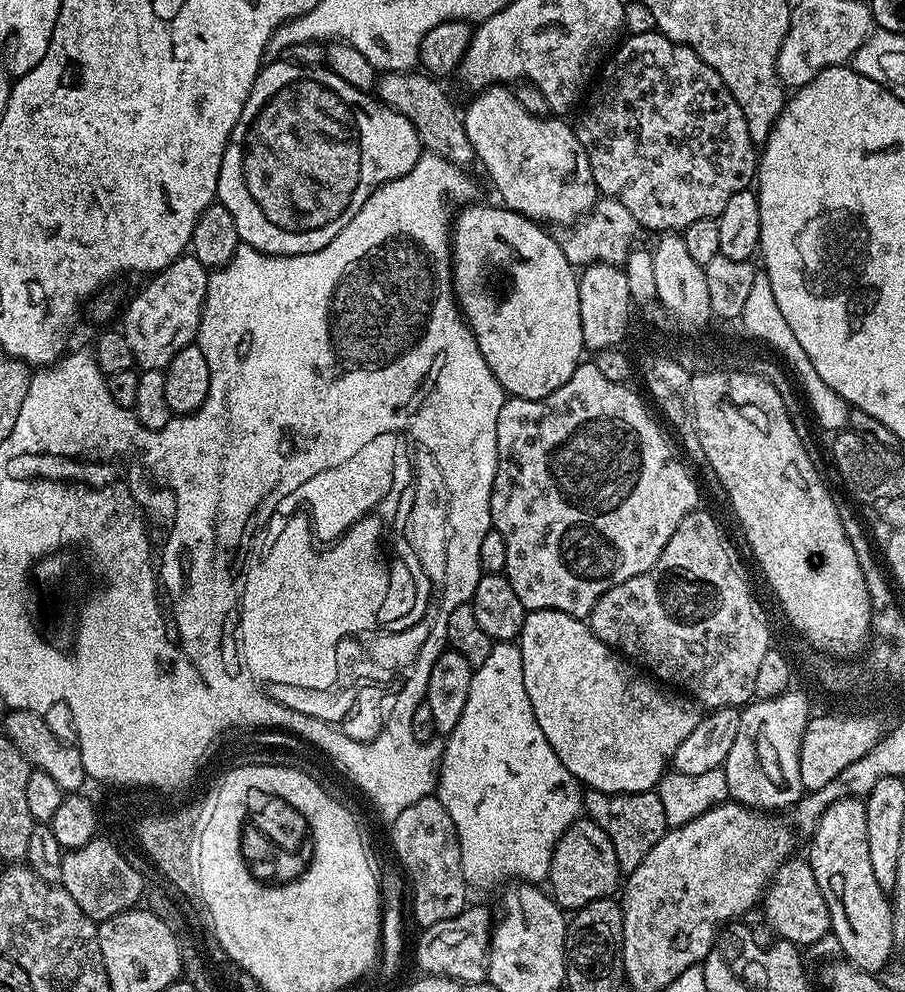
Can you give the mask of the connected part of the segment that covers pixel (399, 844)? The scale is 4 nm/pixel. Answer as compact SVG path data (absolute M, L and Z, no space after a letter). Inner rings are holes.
M435 795L416 800L414 806L406 806L402 814L390 821L390 828L392 848L397 856L395 859L410 881L411 919L413 916L420 923L419 927L425 929L452 919L463 911L470 900L470 888L465 884L462 874L460 843L454 818L446 814L446 806L442 806Z

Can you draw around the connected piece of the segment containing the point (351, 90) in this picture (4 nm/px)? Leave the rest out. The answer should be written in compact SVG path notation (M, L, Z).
M281 58L275 62L265 63L256 75L254 86L246 98L246 106L242 106L242 114L234 126L232 137L228 139L228 149L222 158L216 187L219 203L224 204L226 210L230 210L234 226L238 226L241 241L249 244L254 250L265 252L267 256L301 256L322 250L322 246L326 246L337 234L344 231L347 224L352 223L355 216L360 215L362 202L370 198L370 194L375 192L379 184L387 184L394 178L408 175L409 170L416 167L416 163L422 159L420 135L402 113L381 104L375 95L356 89L327 66L303 68L300 64L287 64L286 61L287 59Z

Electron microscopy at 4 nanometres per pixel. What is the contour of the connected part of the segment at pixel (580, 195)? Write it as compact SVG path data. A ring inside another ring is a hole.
M493 86L491 88L485 88L477 91L476 96L468 104L468 109L465 107L462 112L462 119L464 121L464 129L466 134L470 138L470 146L477 161L481 160L484 163L484 168L488 171L488 176L492 179L492 184L496 187L496 192L501 196L503 207L509 208L511 212L517 212L523 216L528 217L530 220L537 222L545 222L549 220L552 224L558 224L557 226L569 226L581 217L587 215L589 211L595 206L598 199L598 189L596 183L592 181L592 171L590 170L590 162L586 158L586 150L582 146L582 142L578 142L576 137L575 127L571 123L568 124L564 121L564 118L549 118L548 116L535 116L529 114L526 109L520 105L516 100L515 91L508 86Z

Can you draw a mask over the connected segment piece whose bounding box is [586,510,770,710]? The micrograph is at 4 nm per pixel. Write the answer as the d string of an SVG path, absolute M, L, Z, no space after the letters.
M703 510L686 514L686 518L682 518L682 522L678 522L678 530L674 530L670 542L666 542L658 562L654 566L650 566L650 570L606 590L606 594L602 594L602 598L598 598L594 610L587 616L586 623L602 643L619 650L625 657L631 658L637 665L643 666L657 681L667 682L669 685L683 690L691 699L696 701L697 705L708 710L717 708L739 709L755 697L754 682L758 679L758 670L762 666L762 658L766 658L770 647L768 624L764 621L764 616L760 613L760 608L756 605L756 600L752 597L752 592L748 589L743 574L736 569L736 564L732 561L727 546L724 545L724 532L720 529L719 522L710 513L703 512Z

